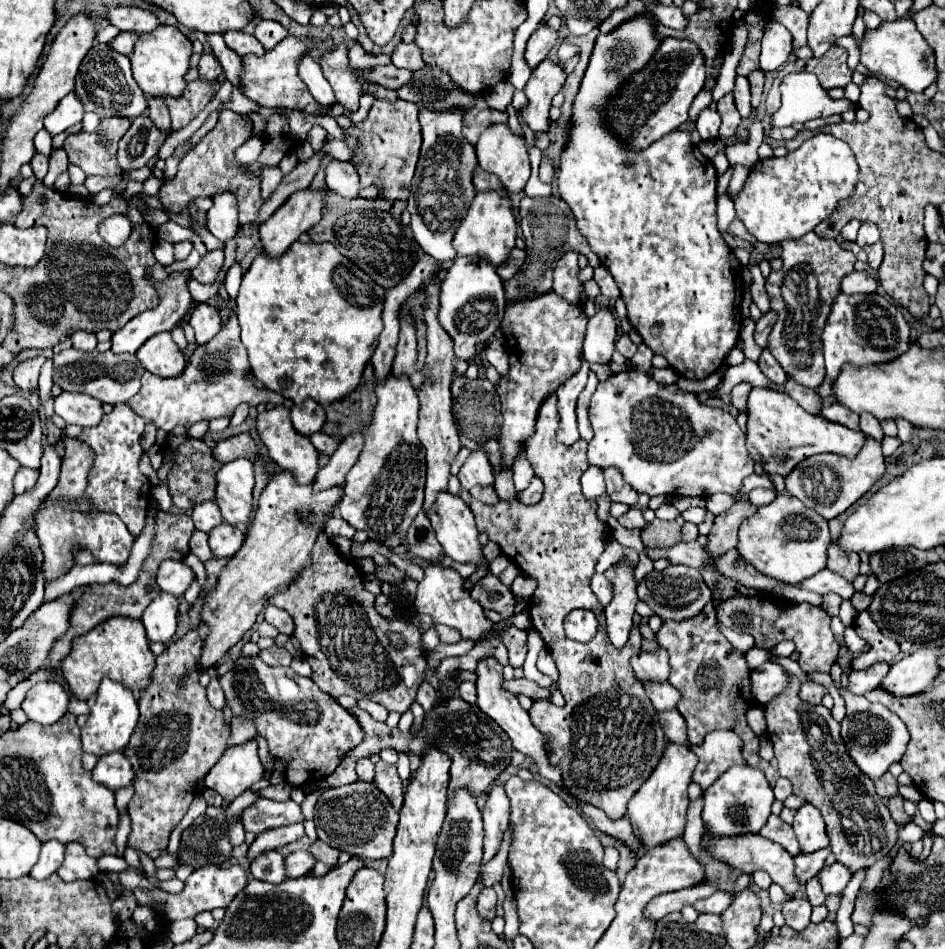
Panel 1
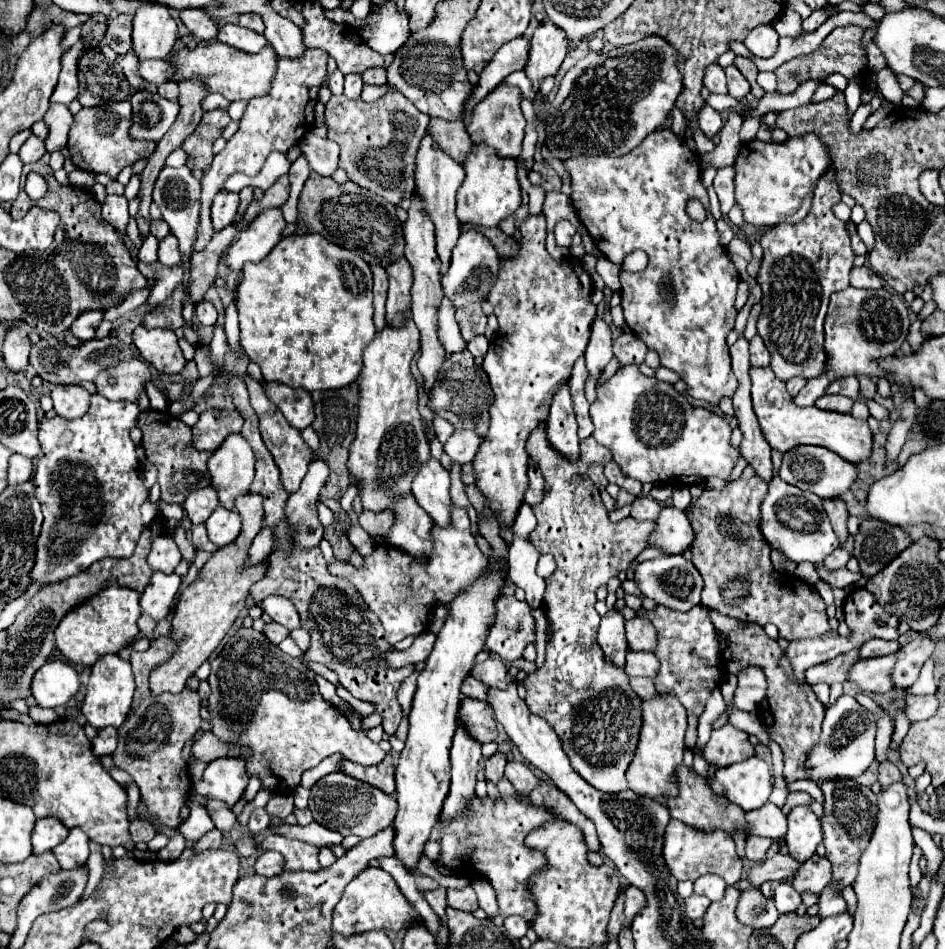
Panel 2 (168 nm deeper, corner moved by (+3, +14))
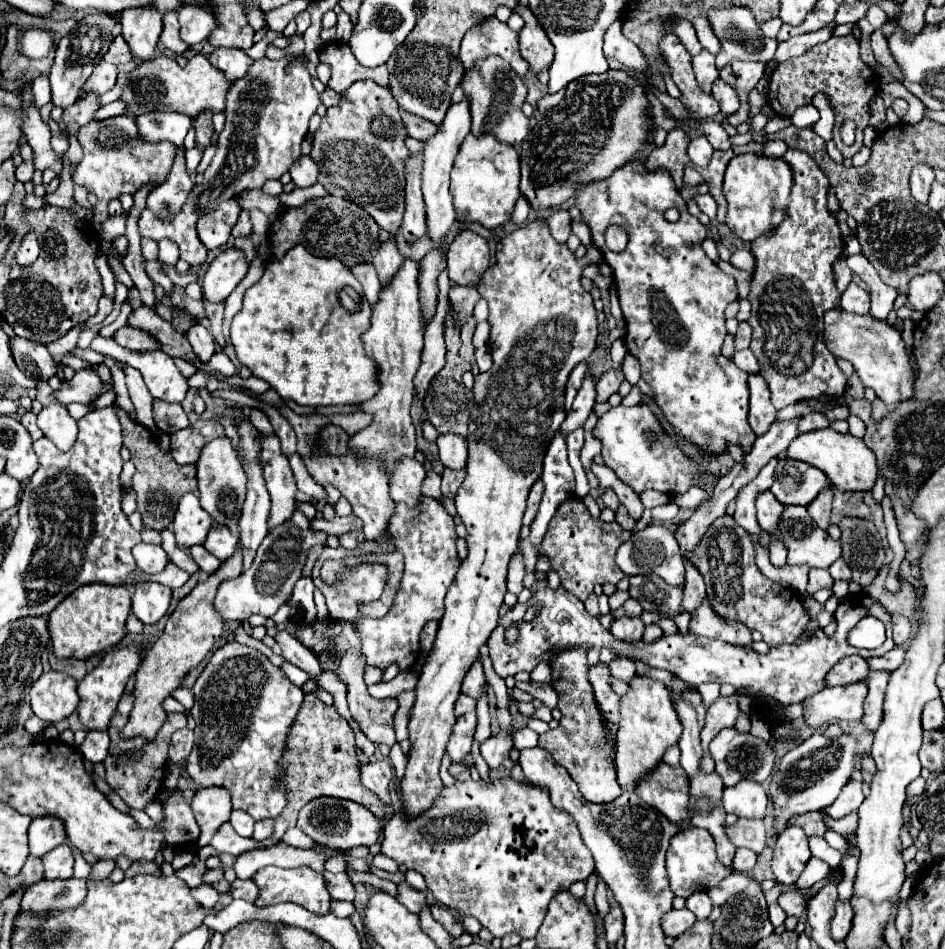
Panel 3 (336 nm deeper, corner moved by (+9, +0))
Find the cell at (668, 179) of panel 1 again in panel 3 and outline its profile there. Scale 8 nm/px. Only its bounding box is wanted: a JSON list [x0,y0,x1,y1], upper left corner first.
[575,160,757,456]

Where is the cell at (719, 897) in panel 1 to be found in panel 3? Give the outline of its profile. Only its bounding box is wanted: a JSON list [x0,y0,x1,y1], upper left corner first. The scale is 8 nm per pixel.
[685,892,713,920]

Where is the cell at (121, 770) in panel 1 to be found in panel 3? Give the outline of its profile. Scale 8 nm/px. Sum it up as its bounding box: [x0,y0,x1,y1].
[79,730,109,762]

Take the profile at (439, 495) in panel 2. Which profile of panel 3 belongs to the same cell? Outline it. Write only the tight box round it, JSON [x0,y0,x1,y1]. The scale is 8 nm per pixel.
[389,458,425,506]

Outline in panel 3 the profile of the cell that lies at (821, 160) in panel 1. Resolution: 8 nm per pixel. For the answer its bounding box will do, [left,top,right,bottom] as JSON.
[723,154,791,242]

